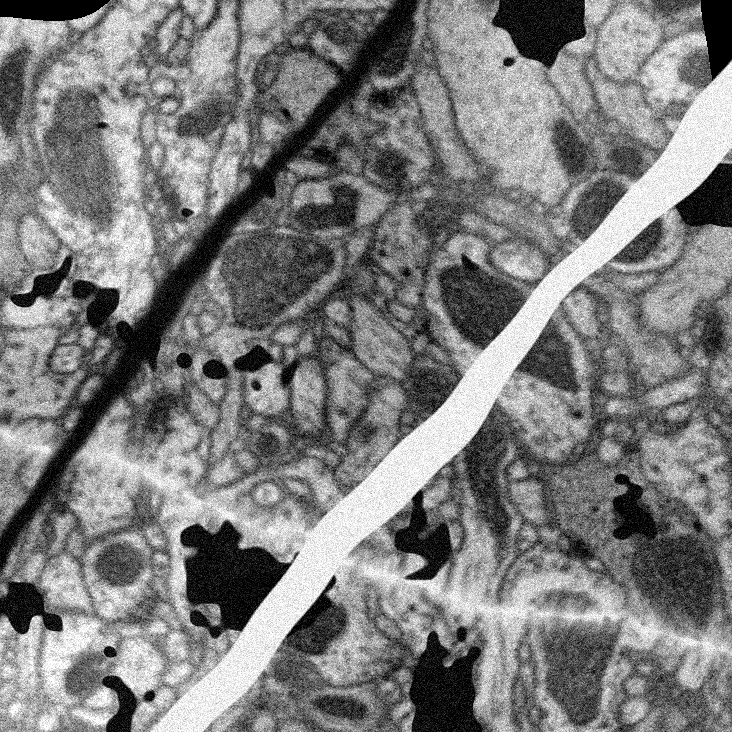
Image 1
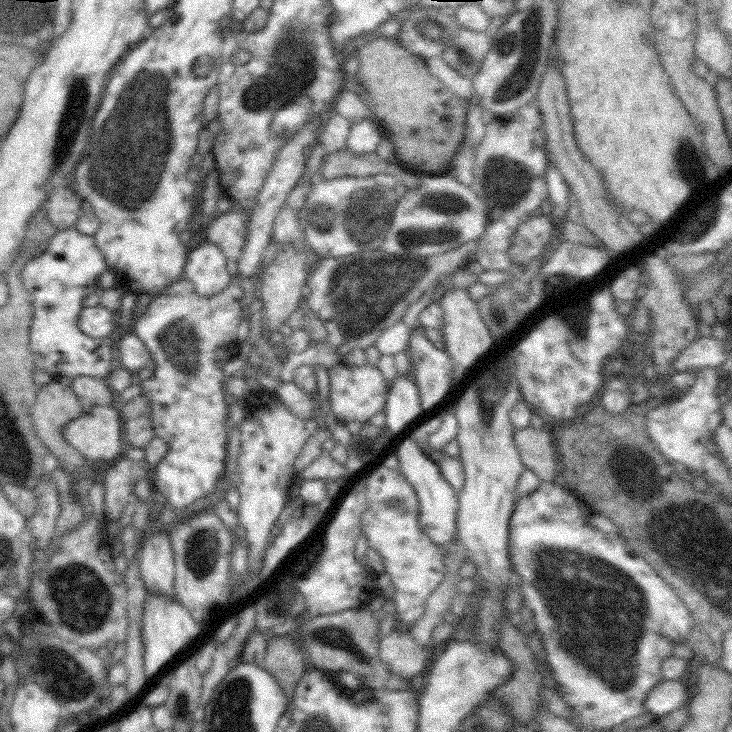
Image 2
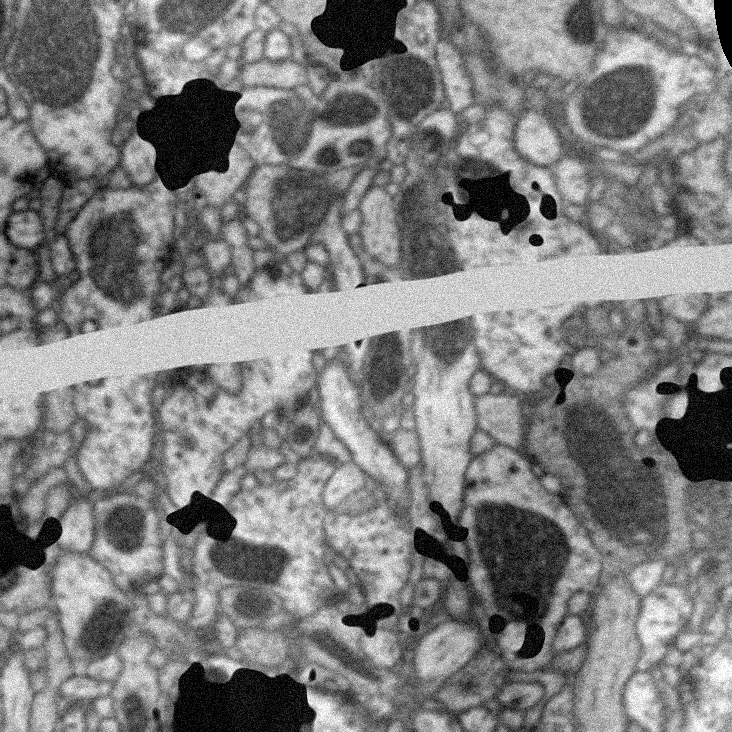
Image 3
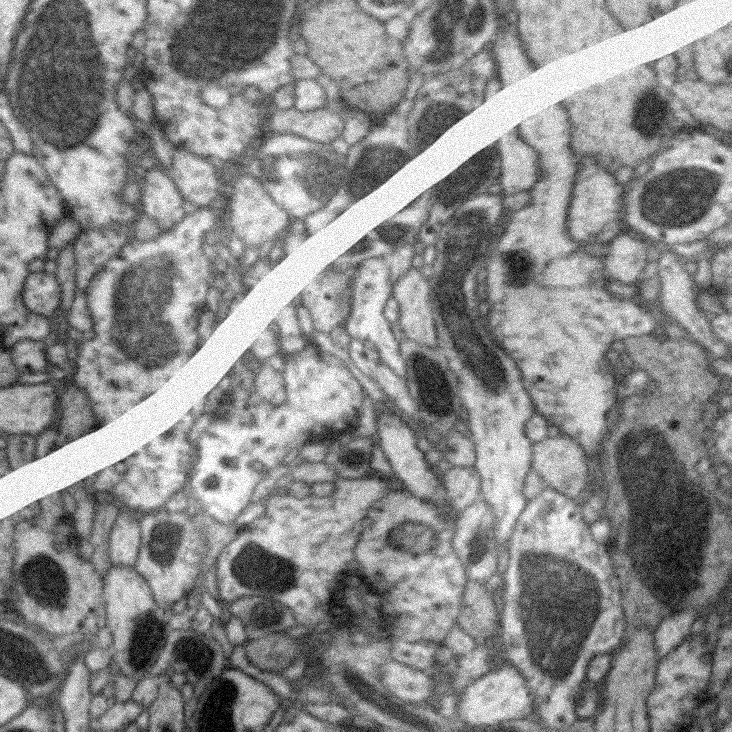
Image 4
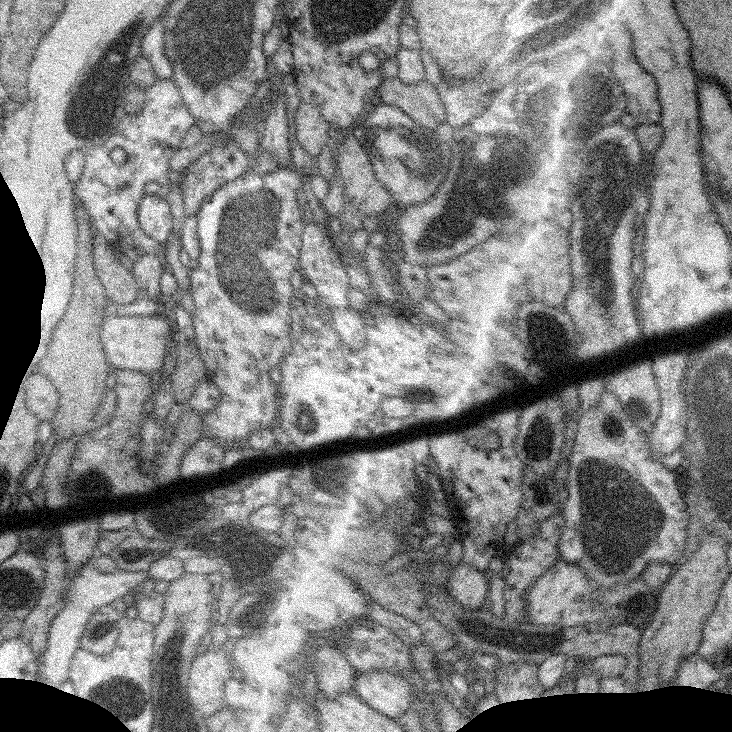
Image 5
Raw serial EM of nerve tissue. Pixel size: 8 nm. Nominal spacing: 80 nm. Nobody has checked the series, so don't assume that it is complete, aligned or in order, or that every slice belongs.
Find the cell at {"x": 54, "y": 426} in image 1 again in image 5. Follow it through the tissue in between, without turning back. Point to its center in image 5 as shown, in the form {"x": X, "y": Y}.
{"x": 147, "y": 274}

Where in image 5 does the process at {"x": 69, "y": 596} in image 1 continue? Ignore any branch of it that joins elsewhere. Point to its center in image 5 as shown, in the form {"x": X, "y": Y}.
{"x": 202, "y": 465}

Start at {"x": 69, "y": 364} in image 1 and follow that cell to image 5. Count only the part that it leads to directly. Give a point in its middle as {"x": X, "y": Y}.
{"x": 154, "y": 216}

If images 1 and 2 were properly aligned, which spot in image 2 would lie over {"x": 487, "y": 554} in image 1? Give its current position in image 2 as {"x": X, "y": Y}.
{"x": 492, "y": 501}

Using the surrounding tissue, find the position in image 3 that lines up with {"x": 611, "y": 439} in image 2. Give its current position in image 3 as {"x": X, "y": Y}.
{"x": 573, "y": 408}

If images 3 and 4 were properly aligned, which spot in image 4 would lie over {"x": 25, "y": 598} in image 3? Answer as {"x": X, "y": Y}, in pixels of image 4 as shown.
{"x": 84, "y": 623}

